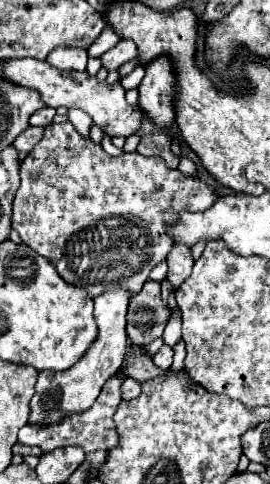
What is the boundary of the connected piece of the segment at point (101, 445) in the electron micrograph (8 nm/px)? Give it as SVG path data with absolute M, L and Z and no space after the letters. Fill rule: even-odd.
M120 373L112 375L104 383L102 393L98 395L98 399L94 401L94 405L90 409L82 411L80 415L66 415L66 419L62 419L62 423L52 423L46 427L30 427L30 423L26 423L26 427L22 427L18 431L18 443L38 445L44 453L58 449L58 447L68 447L68 445L82 447L86 453L100 451L100 449L110 451L110 447L116 447L116 443L118 443L118 433L116 433L112 417L114 417L118 403L122 401L122 381L124 381L124 375L120 375Z

